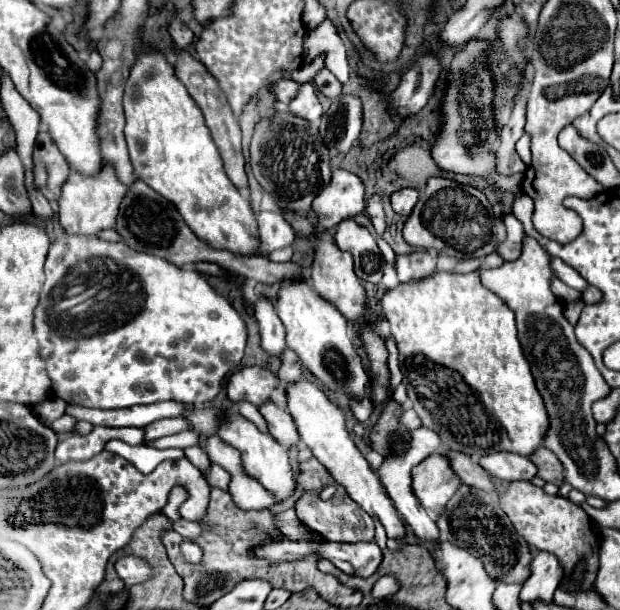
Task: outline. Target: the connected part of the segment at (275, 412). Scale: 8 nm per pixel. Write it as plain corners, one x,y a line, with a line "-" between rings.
269,403
269,405
263,405
263,409
259,409
259,411
265,417
273,439
277,439
285,447
299,447
301,439
299,439
299,433
295,429
293,417
287,413
287,409

